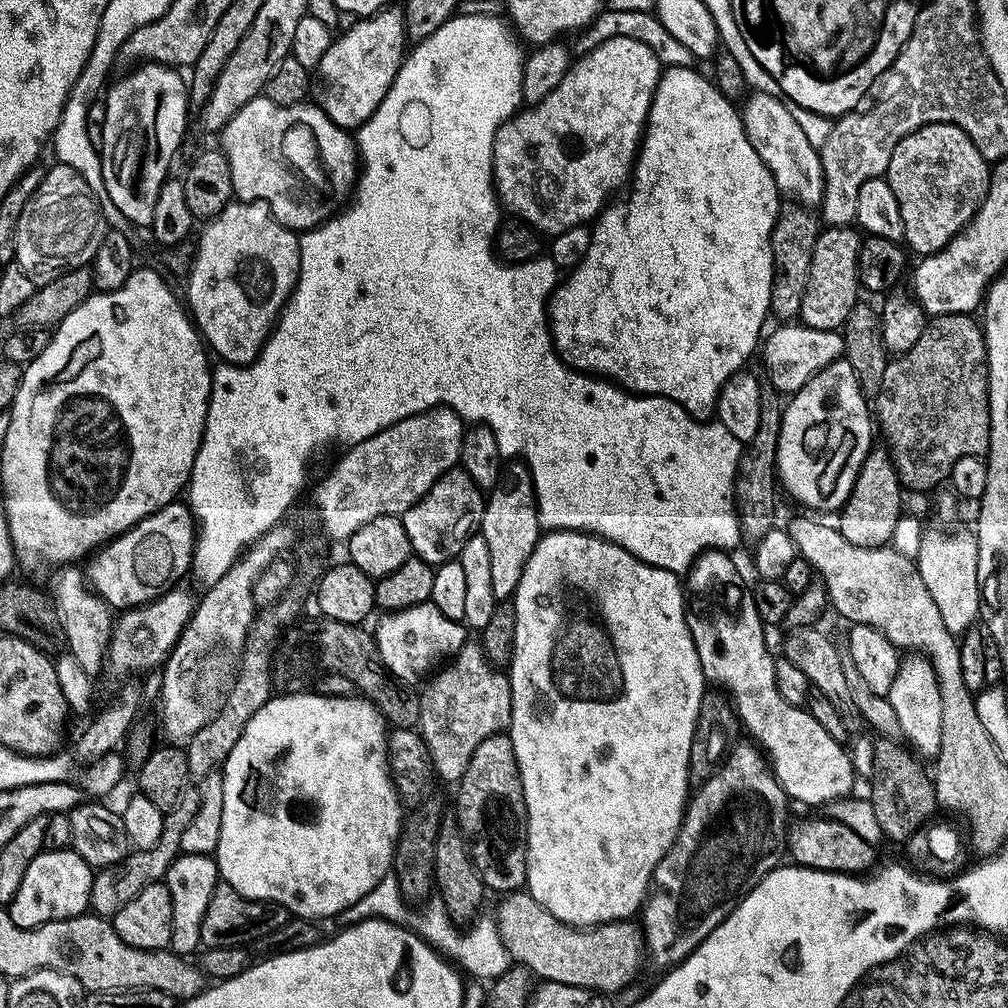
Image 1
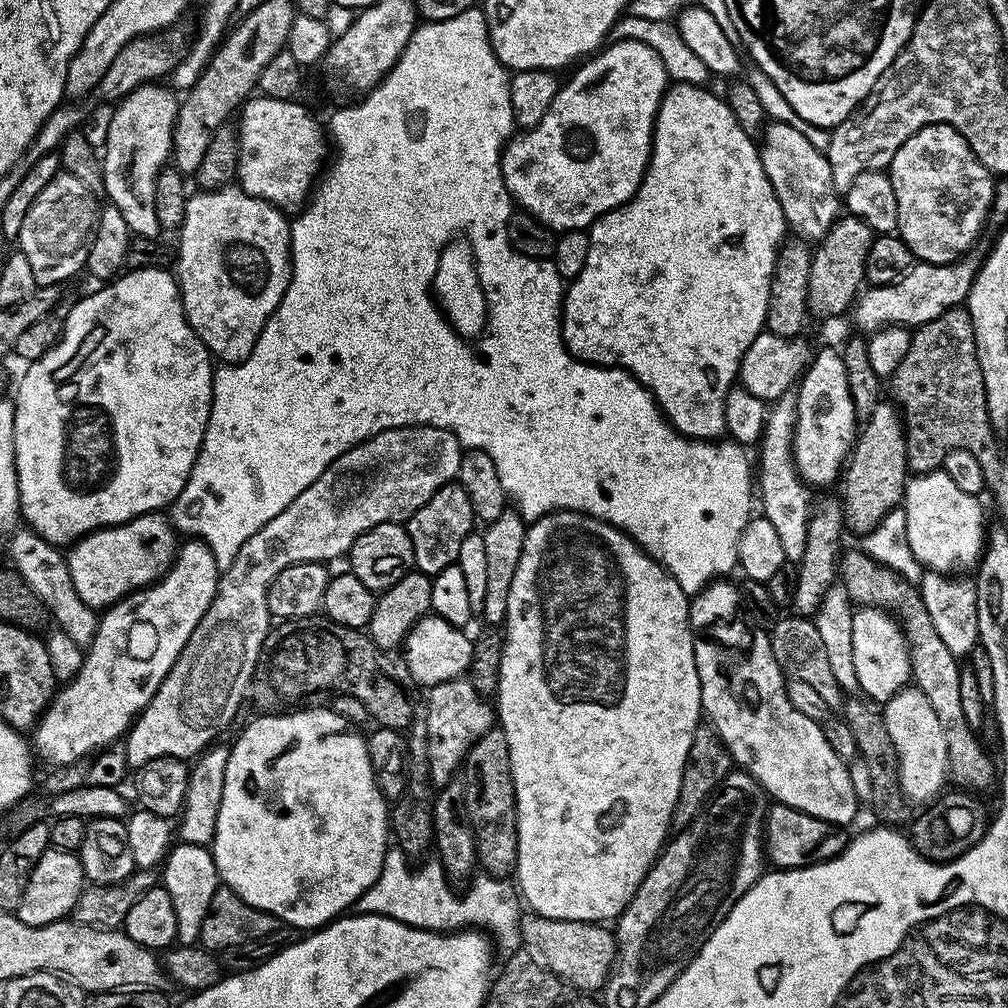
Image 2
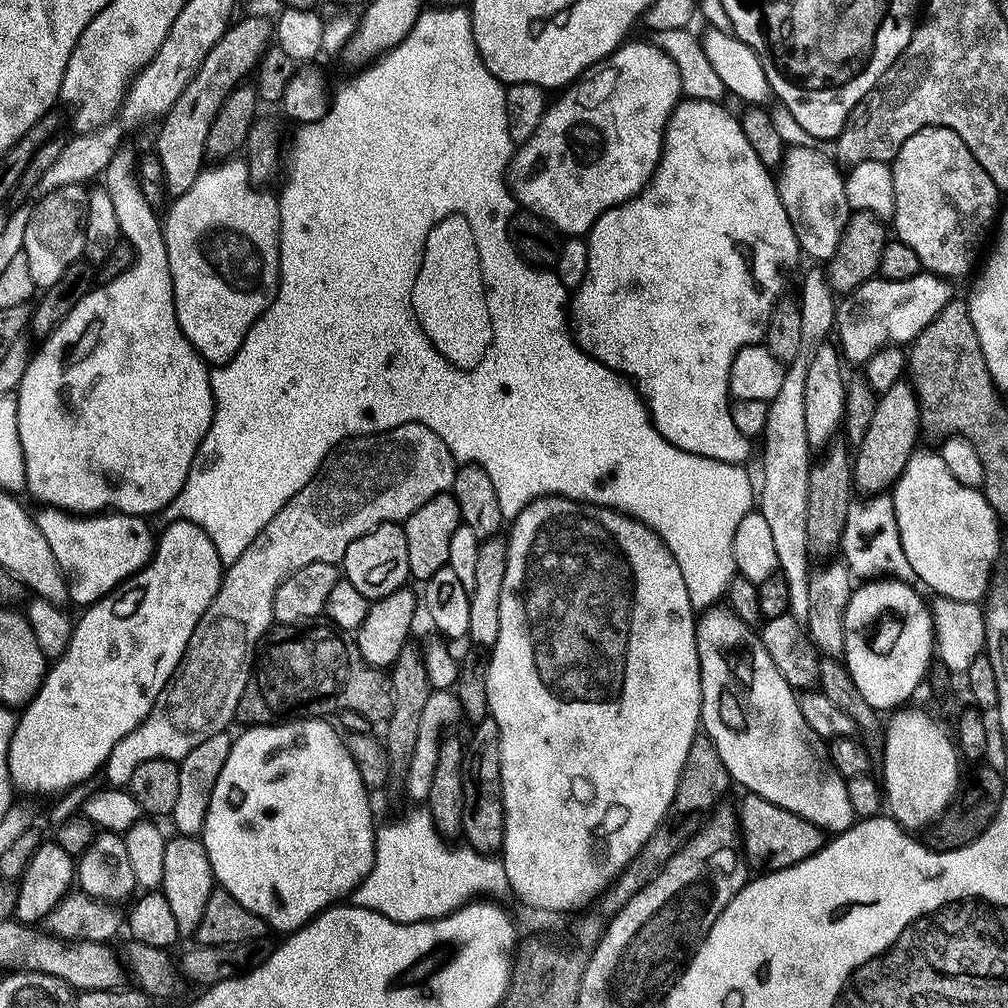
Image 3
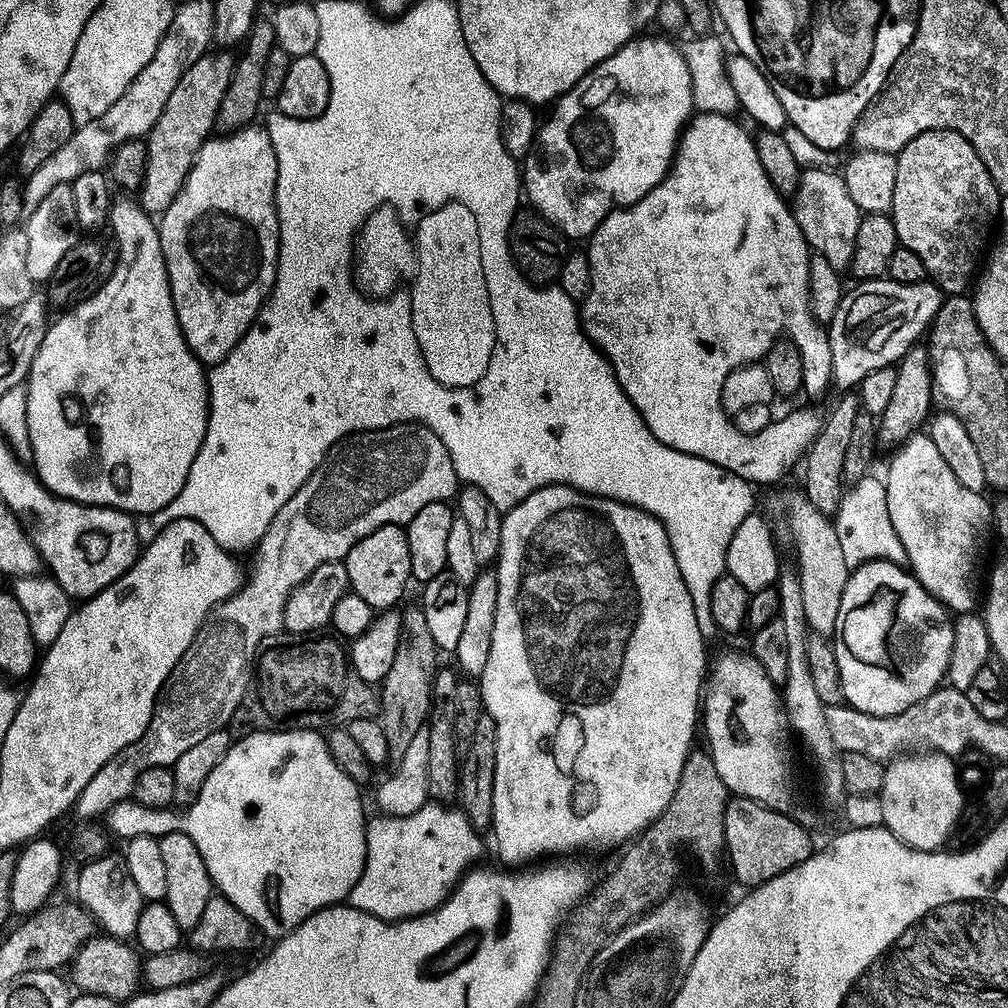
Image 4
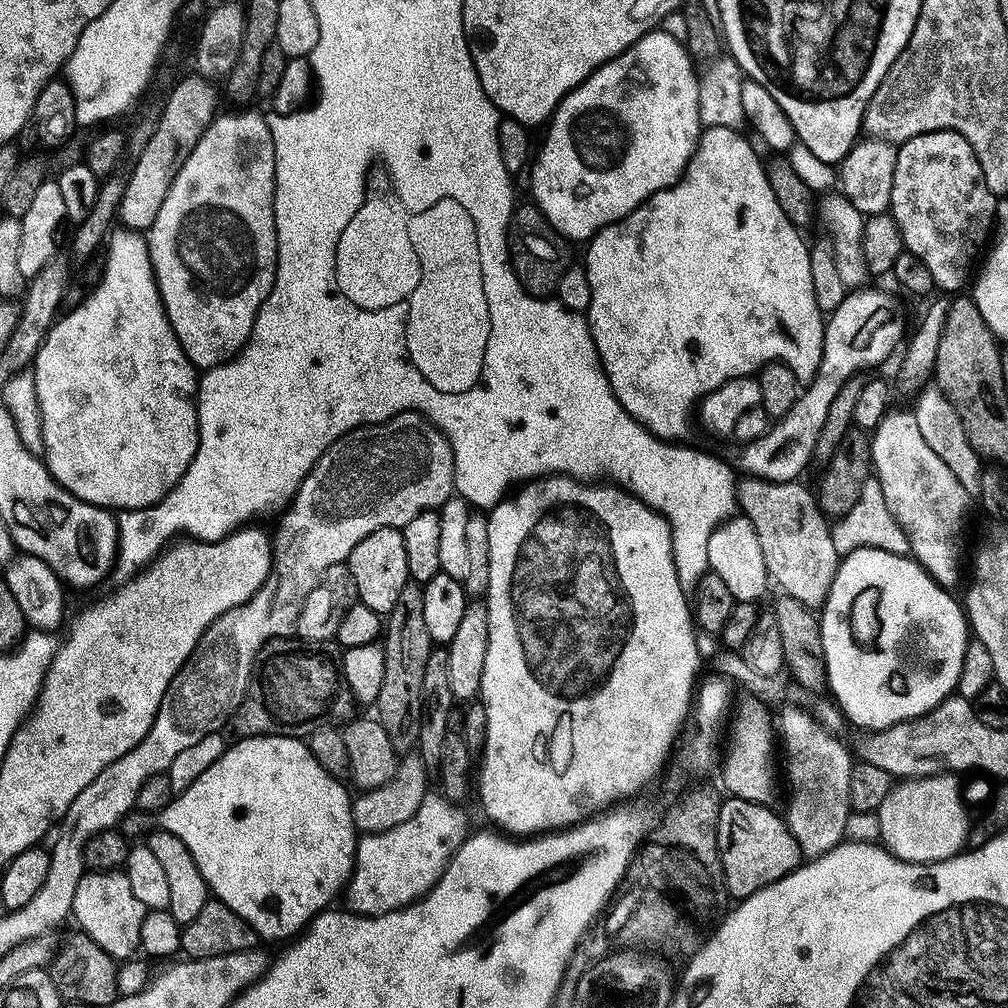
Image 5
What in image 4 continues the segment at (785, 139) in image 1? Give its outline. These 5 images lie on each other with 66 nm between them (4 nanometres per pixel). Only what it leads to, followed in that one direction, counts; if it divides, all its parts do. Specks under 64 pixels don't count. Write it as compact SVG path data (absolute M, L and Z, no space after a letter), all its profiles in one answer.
M805 167L800 174L800 185L795 192L794 201L796 201L794 215L809 249L817 256L824 256L826 262L830 262L830 266L834 266L837 270L847 269L851 265L852 254L856 249L862 213L858 206L854 206L854 198L850 198L850 190L846 190L843 175L839 171L831 172L828 168Z

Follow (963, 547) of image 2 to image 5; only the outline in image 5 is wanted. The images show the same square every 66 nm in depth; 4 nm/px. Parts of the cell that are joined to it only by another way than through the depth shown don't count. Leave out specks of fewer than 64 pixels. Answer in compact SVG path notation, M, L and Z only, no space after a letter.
M888 410L870 436L874 476L879 480L889 513L900 524L911 548L910 555L940 583L943 588L955 589L960 580L960 531L964 528L964 515L968 512L970 493L962 490L962 482L950 474L950 466L930 450L922 430L918 430L915 411Z

